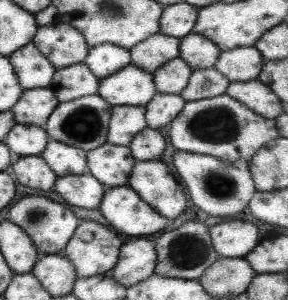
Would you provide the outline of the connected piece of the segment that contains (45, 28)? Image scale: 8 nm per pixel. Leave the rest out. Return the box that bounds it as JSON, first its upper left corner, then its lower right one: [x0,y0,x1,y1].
[30,18,89,69]

